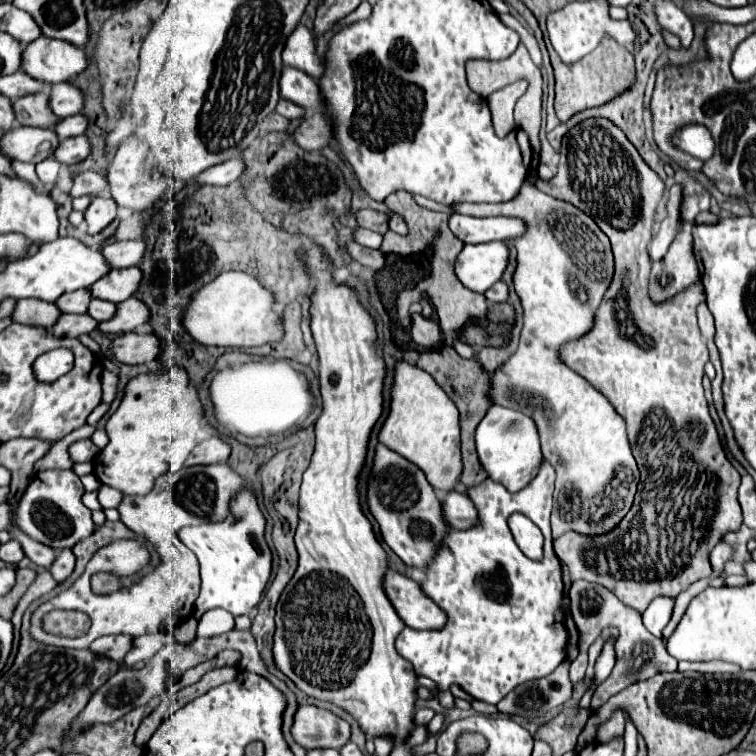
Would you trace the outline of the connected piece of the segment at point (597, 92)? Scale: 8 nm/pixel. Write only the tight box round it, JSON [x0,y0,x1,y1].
[544,36,635,120]

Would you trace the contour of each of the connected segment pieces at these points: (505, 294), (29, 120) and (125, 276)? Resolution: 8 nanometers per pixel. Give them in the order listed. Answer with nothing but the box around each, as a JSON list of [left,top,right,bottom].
[[485,282,509,302],[13,92,61,128],[91,268,143,304]]

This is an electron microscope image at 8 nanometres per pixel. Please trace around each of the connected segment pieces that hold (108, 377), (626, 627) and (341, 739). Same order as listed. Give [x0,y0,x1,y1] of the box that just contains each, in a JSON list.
[[101,370,117,404],[569,580,677,708],[293,706,351,748]]

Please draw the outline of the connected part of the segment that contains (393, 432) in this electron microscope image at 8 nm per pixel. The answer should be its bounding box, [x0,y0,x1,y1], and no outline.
[379,362,463,494]

